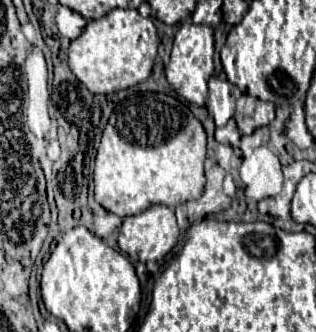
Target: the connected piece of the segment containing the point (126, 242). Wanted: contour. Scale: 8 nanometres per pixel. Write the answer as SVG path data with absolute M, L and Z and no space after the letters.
M152 205L138 215L124 217L124 223L118 233L120 251L134 261L160 261L166 253L172 251L176 241L178 241L178 225L174 217L174 209L166 205Z

